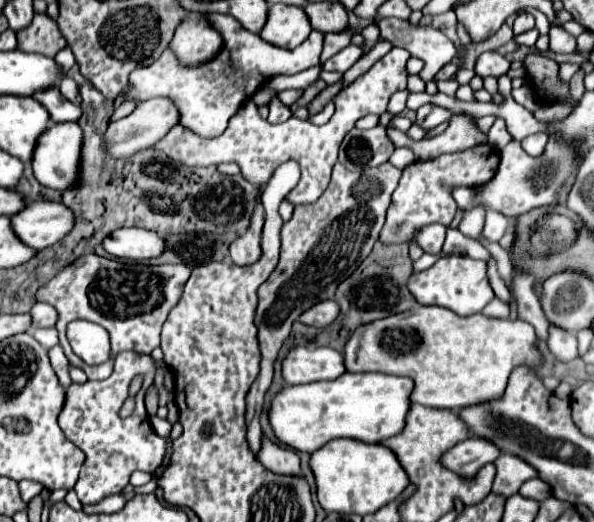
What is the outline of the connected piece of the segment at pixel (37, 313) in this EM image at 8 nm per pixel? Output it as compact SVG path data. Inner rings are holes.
M38 302L32 306L30 310L30 316L32 316L32 326L30 326L30 332L32 328L52 328L56 324L56 308L50 306L50 304L44 304L44 302Z

